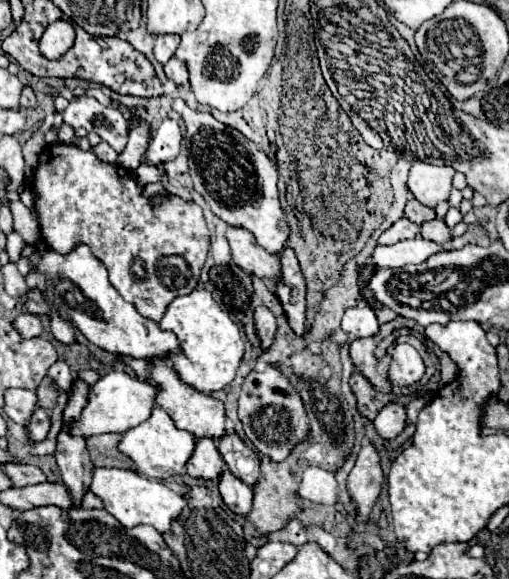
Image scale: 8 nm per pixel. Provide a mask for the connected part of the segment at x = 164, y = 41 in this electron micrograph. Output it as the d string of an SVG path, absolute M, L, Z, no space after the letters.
M160 35L160 37L156 37L156 43L154 43L156 61L164 65L174 55L178 43L180 43L180 35Z

